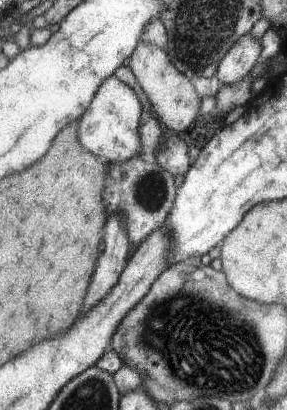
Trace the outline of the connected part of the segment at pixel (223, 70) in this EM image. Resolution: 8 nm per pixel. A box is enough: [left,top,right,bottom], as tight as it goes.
[216,34,262,85]

